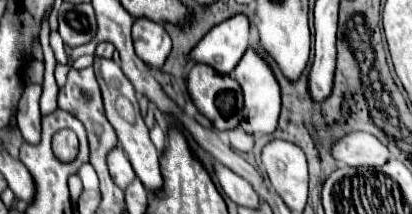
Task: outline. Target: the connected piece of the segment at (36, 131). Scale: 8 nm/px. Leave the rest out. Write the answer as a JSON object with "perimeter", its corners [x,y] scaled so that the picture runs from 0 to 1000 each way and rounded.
{"perimeter":[[[66,388],[41,500],[41,584],[66,668],[95,668],[100,631],[95,463],[100,463],[100,397]]]}

